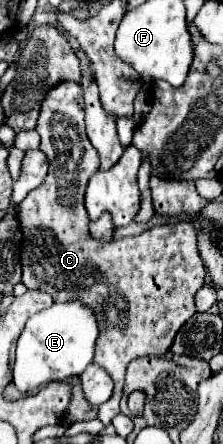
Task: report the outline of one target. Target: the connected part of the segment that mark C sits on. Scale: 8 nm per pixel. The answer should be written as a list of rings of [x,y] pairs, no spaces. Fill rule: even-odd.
[[[61,82],[51,88],[41,104],[41,114],[37,122],[37,132],[41,134],[41,150],[49,158],[49,174],[45,182],[31,190],[27,198],[19,204],[17,220],[23,230],[23,248],[21,248],[21,266],[23,266],[23,284],[29,290],[41,290],[51,294],[53,302],[73,302],[79,300],[91,308],[97,316],[99,336],[95,342],[93,362],[107,370],[113,378],[113,396],[99,406],[99,420],[107,426],[113,416],[119,414],[119,400],[125,380],[127,364],[141,356],[163,356],[169,352],[175,334],[179,328],[197,312],[195,310],[195,292],[205,284],[205,266],[197,250],[195,228],[189,222],[163,224],[145,230],[139,236],[123,238],[123,244],[103,244],[89,236],[89,216],[85,212],[85,188],[89,178],[99,170],[99,154],[93,144],[87,140],[85,122],[83,122],[83,88],[75,82]]]

